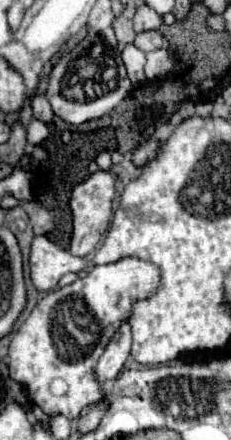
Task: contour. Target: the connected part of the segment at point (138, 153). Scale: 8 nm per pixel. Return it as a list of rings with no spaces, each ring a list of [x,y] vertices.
[[[150,139],[150,141],[142,143],[142,145],[134,151],[132,161],[134,161],[136,167],[144,167],[144,165],[148,165],[150,161],[154,161],[154,157],[158,157],[160,151],[162,151],[162,141]]]

